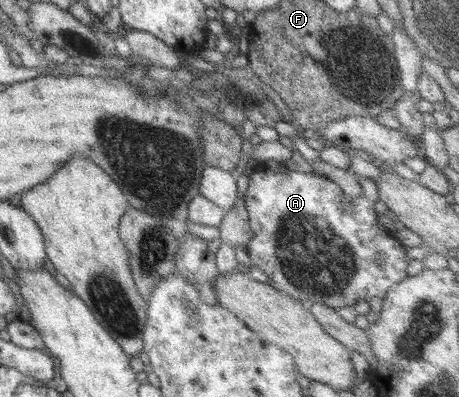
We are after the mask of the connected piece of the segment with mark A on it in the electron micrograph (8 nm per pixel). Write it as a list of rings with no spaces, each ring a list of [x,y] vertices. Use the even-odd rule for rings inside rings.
[[[267,168],[251,172],[248,176],[248,188],[243,200],[253,237],[245,247],[246,253],[251,264],[267,275],[268,283],[273,289],[294,300],[319,302],[338,310],[353,305],[359,299],[381,299],[392,285],[407,276],[405,266],[410,259],[403,246],[375,220],[373,204],[378,200],[375,182],[354,174],[358,177],[362,192],[352,199],[349,211],[342,210],[340,206],[342,191],[339,187],[325,176],[314,172],[303,173],[288,169],[285,172],[275,172]],[[377,255],[383,258],[381,264],[375,262]]]

